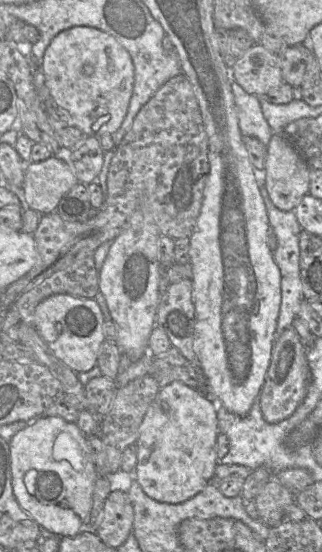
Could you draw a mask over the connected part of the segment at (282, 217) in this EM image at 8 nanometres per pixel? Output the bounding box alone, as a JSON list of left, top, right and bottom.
[261,187,305,341]

